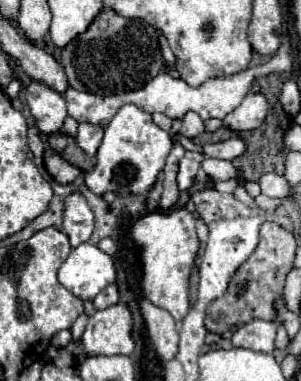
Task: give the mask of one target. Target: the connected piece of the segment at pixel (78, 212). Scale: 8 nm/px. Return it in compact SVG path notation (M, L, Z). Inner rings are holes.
M75 192L65 200L65 216L63 216L63 232L69 236L71 246L87 242L93 234L93 212L87 206L85 198Z

